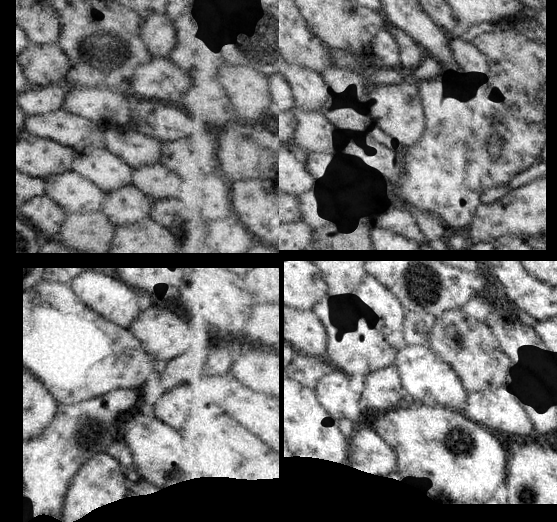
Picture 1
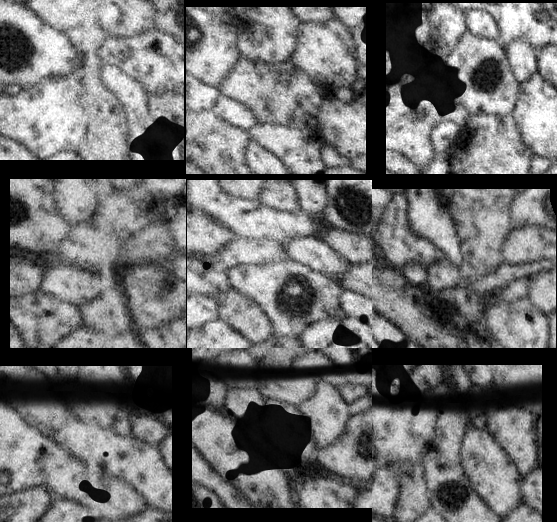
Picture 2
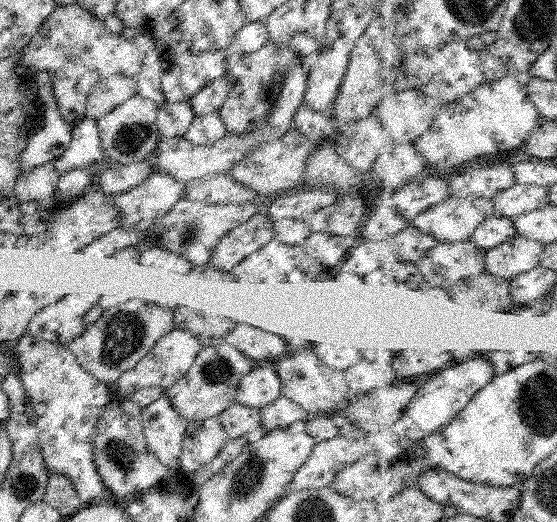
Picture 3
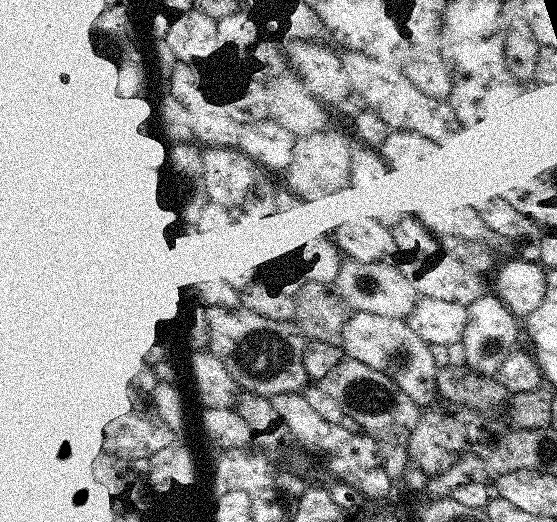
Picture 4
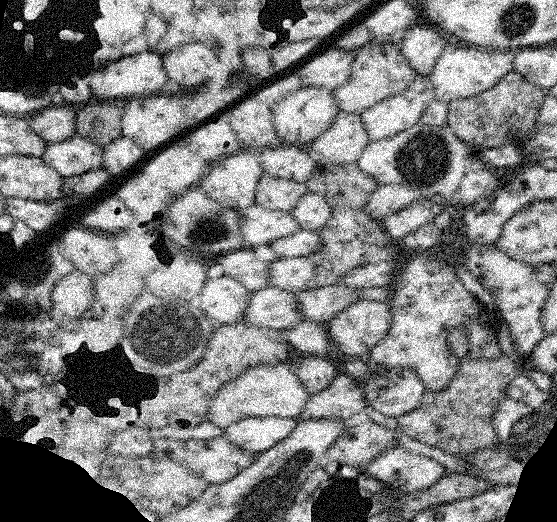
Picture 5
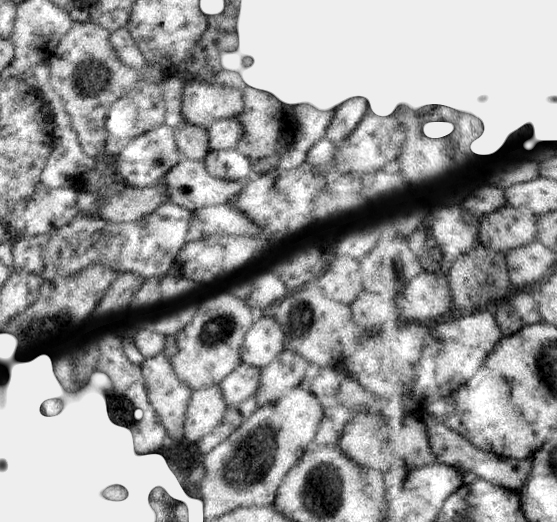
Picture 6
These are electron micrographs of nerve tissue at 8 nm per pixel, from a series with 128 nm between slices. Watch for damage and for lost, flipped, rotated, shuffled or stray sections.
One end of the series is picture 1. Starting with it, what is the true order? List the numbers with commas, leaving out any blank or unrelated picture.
1, 5, 4, 2, 3, 6

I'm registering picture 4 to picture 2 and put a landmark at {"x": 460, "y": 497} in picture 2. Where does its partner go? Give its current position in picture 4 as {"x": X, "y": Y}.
{"x": 553, "y": 458}

